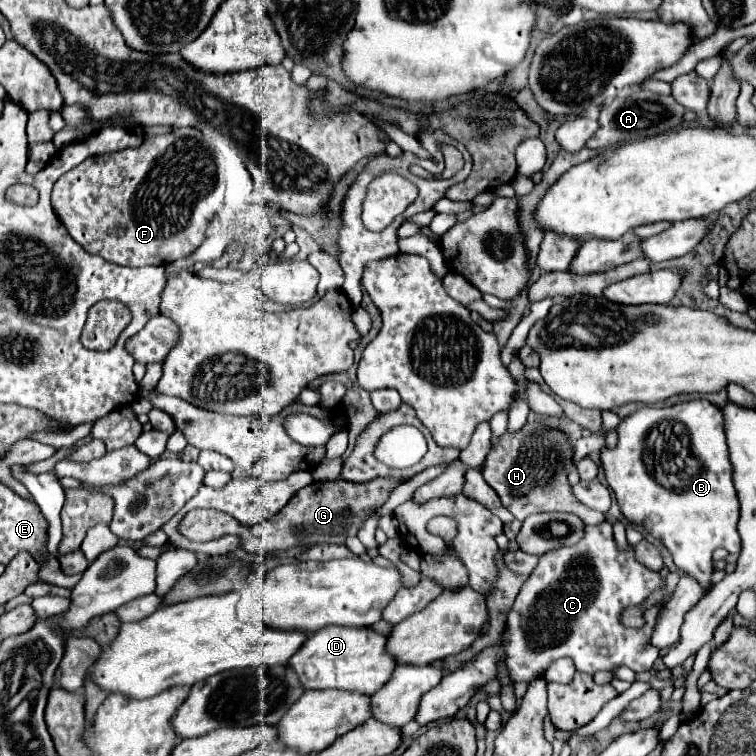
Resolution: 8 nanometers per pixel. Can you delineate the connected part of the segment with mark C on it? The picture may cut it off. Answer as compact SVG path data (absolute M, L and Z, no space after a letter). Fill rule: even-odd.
M605 520L597 526L585 526L583 532L585 534L577 544L549 550L539 558L537 568L523 584L513 608L509 610L499 642L481 650L475 658L447 674L439 686L425 694L415 718L419 726L427 726L429 722L443 718L455 718L479 688L489 680L499 678L499 662L509 670L509 680L513 684L529 684L537 676L543 676L549 664L559 658L571 658L575 668L585 674L595 674L597 670L613 672L619 666L627 666L635 672L651 670L653 662L659 658L659 648L649 646L649 638L653 636L663 604L655 604L645 612L647 624L639 630L629 628L629 632L625 632L619 616L627 606L637 606L655 590L663 590L665 578L643 566L635 558L633 546L619 548L615 544L611 522Z

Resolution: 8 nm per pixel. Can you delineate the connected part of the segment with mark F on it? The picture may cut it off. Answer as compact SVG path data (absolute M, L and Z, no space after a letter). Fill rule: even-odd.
M175 128L169 134L161 134L161 136L153 136L147 138L139 148L129 148L129 150L121 150L121 152L109 152L109 154L99 154L99 156L89 156L85 162L81 162L79 166L75 166L73 170L69 170L67 174L63 174L57 184L53 186L51 192L51 202L53 208L57 212L57 216L61 218L61 222L65 224L65 228L69 230L69 234L91 254L99 254L109 262L121 264L121 266L167 266L179 258L187 258L191 256L205 240L205 228L207 222L211 220L211 216L217 214L217 210L223 208L223 200L225 200L225 178L221 178L221 170L215 162L215 156L211 152L211 148L205 142L205 136L197 130L197 128Z

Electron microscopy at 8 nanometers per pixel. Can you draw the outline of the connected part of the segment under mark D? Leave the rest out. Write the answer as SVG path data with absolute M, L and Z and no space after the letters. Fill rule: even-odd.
M325 626L309 636L291 658L289 666L297 670L307 690L337 688L371 696L389 682L397 668L397 660L387 654L387 636L375 632L371 626Z

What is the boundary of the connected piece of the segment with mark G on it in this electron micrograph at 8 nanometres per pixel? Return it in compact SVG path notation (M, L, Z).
M381 478L381 480L373 480L373 482L365 482L365 484L349 484L345 480L333 480L333 482L313 482L305 488L301 488L287 504L283 510L279 510L275 516L271 516L269 520L257 524L257 526L237 526L237 538L241 540L241 548L245 548L247 552L255 552L261 554L265 550L287 550L287 548L307 548L311 544L317 542L327 542L327 544L343 544L347 536L355 536L359 524L379 506L385 504L385 500L389 498L389 494L393 492L393 488L397 486L397 482L393 482L391 478Z

